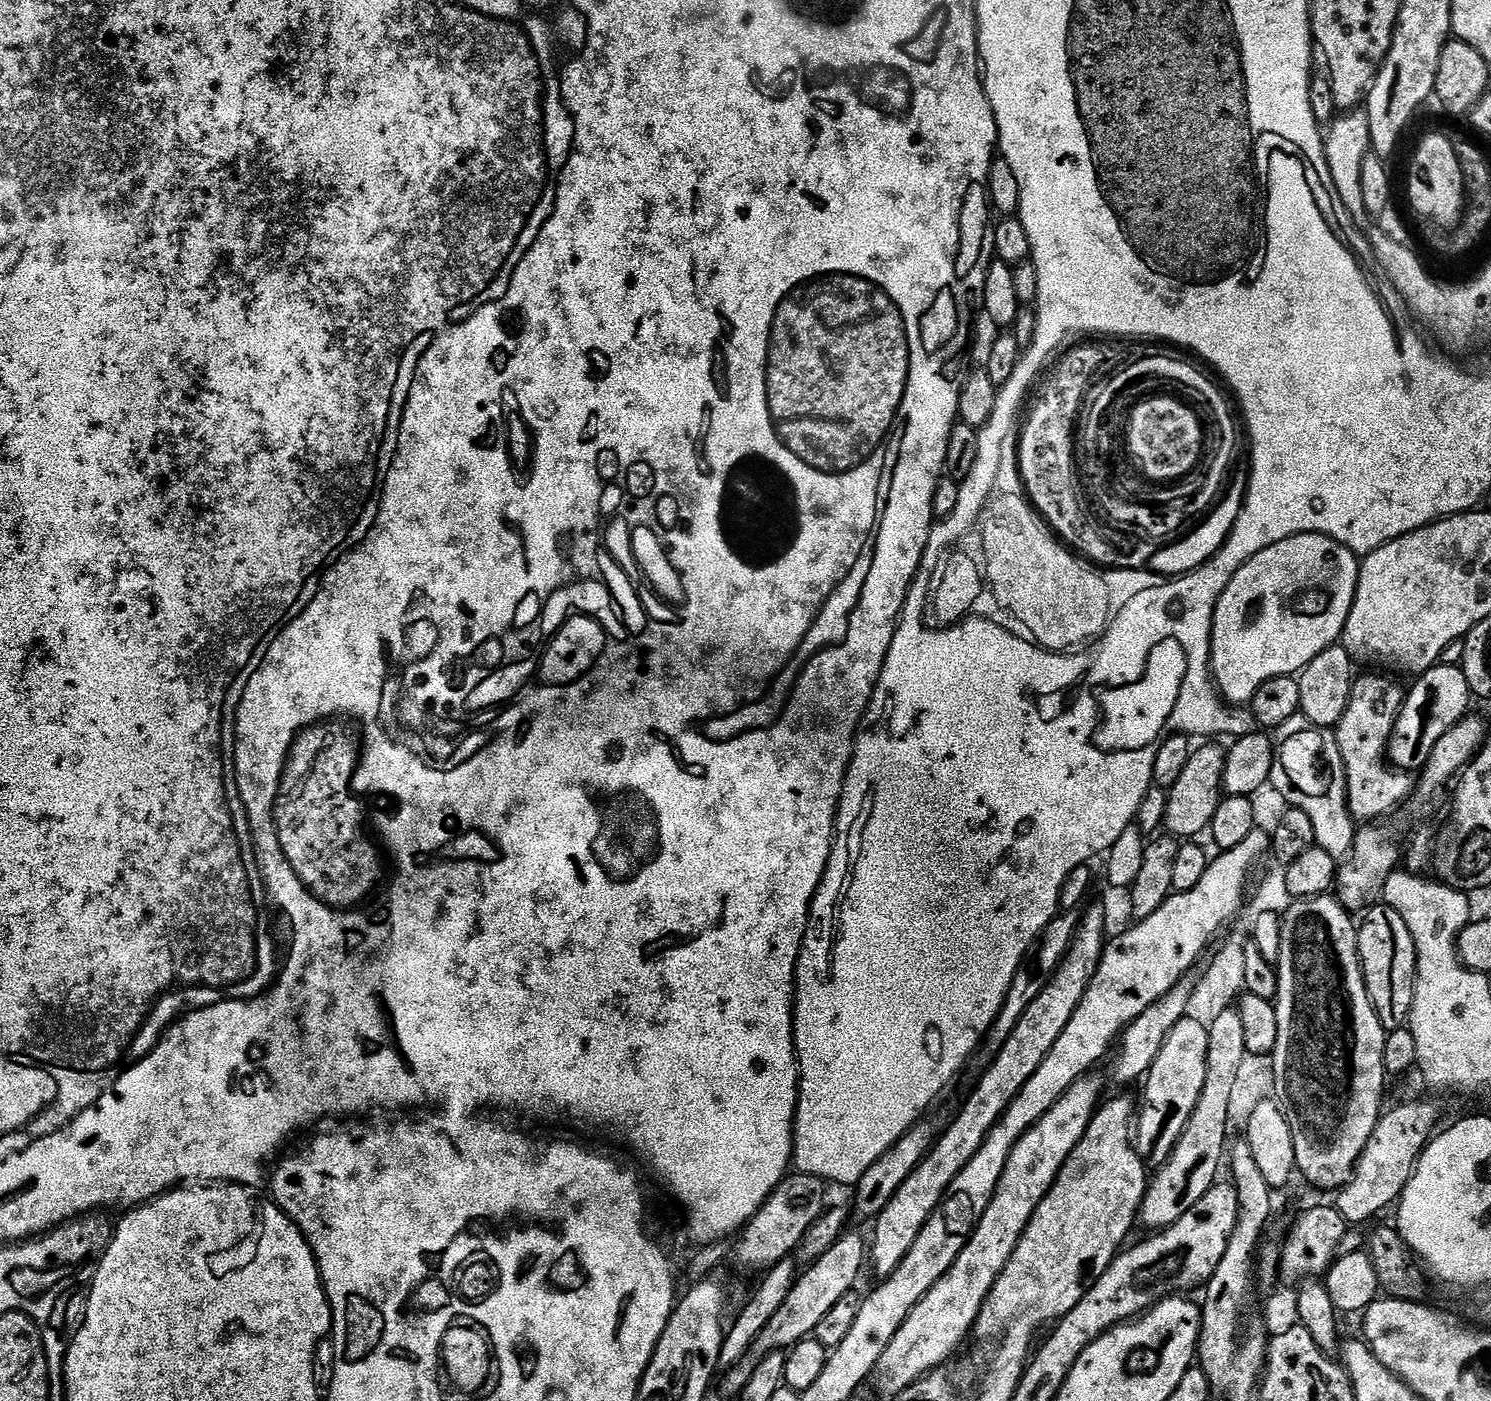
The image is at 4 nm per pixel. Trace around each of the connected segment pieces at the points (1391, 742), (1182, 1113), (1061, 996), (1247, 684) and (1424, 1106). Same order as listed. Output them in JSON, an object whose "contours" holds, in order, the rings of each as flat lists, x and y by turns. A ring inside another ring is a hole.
{"contours":[[[1437,663,1427,672,1419,673,1415,677,1416,685,1407,689,1404,704,1396,716,1396,724,1392,727,1388,739,1386,756,1393,768,1401,770,1423,769,1424,764,1434,746,1445,734,1454,727,1459,720,1469,715,1468,703,1474,700,1466,682,1463,667,1452,664]],[[1187,1018,1179,1020,1170,1030,1154,1066,1148,1071,1144,1084,1144,1097,1138,1100,1138,1115,1134,1120,1134,1144,1141,1157,1148,1155,1160,1147,1167,1154,1176,1147,1176,1141,1184,1133,1192,1111,1200,1101,1196,1093,1196,1027,1198,1022]],[[1094,902,1079,917,1072,942,1061,963,1057,966,1047,986,1026,1008,1022,1018,1018,1019,1010,1038,1002,1046,999,1053,991,1058,989,1068,980,1076,976,1089,968,1096,968,1101,960,1108,960,1113,952,1120,948,1129,939,1133,938,1139,932,1146,931,1152,902,1182,902,1186,890,1198,890,1202,875,1217,876,1229,872,1232,872,1248,870,1244,870,1264,873,1264,877,1277,889,1276,901,1264,902,1258,914,1246,918,1234,926,1226,932,1216,932,1211,940,1205,944,1191,954,1182,954,1178,978,1154,984,1145,990,1129,1000,1121,1010,1102,1034,1078,1034,1070,1042,1066,1046,1054,1054,1050,1054,1042,1066,1030,1074,1010,1078,1010,1078,1002,1082,994,1090,986,1094,974,1104,957,1106,935,1104,933,1105,915,1100,902]],[[1299,532,1297,536,1288,536,1282,542,1271,544,1269,548,1262,549,1258,554,1254,554,1237,570,1230,578,1228,585,1224,587,1224,592,1216,602,1216,608,1212,611,1212,649,1210,651,1210,676,1214,681,1214,687,1221,697,1229,705,1247,705,1262,686,1270,678,1279,676,1290,676,1299,673,1312,659,1320,652,1333,647,1341,639,1344,631,1344,623,1348,621,1348,612,1352,608,1352,600,1356,597,1356,583,1360,577,1361,561,1357,553,1352,552,1346,546,1342,546,1336,540,1328,536,1321,536,1318,532]],[[1416,1100,1413,1104,1400,1104,1381,1115,1376,1123,1374,1134,1370,1142,1362,1150,1352,1172,1352,1178,1335,1193,1334,1207,1342,1214,1342,1218,1352,1226,1360,1226,1367,1222,1371,1216,1379,1214,1383,1208,1391,1209,1400,1199,1408,1179,1412,1177,1416,1162,1420,1158,1424,1145,1433,1135,1432,1127,1440,1112,1428,1100]]]}

